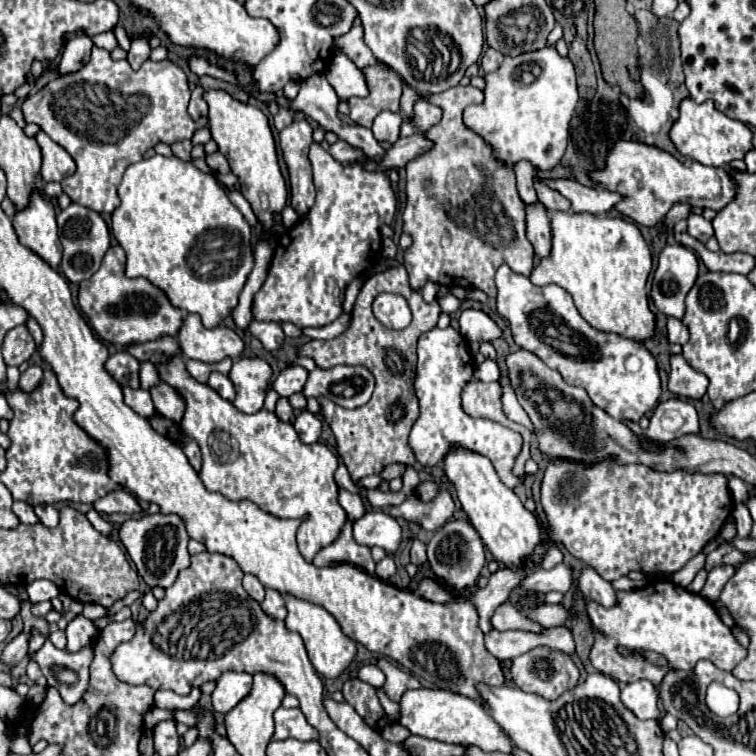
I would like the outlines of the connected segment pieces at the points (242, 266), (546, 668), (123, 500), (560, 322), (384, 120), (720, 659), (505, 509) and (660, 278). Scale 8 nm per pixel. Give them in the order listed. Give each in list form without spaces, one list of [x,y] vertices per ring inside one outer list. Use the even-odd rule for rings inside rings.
[[[154,155],[152,159],[142,159],[140,163],[134,163],[126,169],[124,177],[122,177],[122,183],[118,185],[118,197],[120,197],[120,207],[114,209],[112,213],[112,233],[116,237],[116,241],[122,245],[122,249],[126,251],[126,277],[144,277],[148,279],[154,287],[158,287],[160,291],[166,293],[166,297],[170,299],[170,303],[182,311],[188,311],[188,313],[196,313],[202,317],[202,323],[204,327],[208,329],[214,329],[218,327],[238,305],[238,295],[254,267],[254,251],[252,251],[252,233],[250,233],[250,227],[248,223],[244,221],[242,213],[232,205],[232,201],[228,199],[228,195],[224,193],[224,189],[216,183],[216,179],[208,173],[202,173],[194,163],[190,161],[182,161],[178,159],[176,155],[172,157],[162,157],[162,155]]]
[[[546,647],[530,649],[528,653],[512,659],[510,671],[512,671],[516,687],[520,687],[526,693],[534,693],[534,695],[540,695],[544,699],[550,699],[550,701],[558,699],[564,691],[572,689],[578,683],[578,677],[580,677],[570,655],[566,655],[562,651],[552,651],[552,649],[546,649]]]
[[[118,491],[118,493],[110,493],[102,499],[98,499],[92,505],[98,513],[108,515],[108,513],[124,513],[124,515],[134,515],[134,513],[142,513],[144,509],[140,507],[138,499],[134,495],[130,495],[128,491]]]
[[[500,265],[496,271],[496,287],[498,287],[498,297],[496,297],[498,313],[504,319],[508,319],[510,329],[514,329],[514,341],[518,347],[532,351],[548,367],[558,369],[566,383],[584,387],[592,403],[604,409],[614,419],[632,419],[638,423],[638,419],[646,411],[654,409],[654,405],[658,403],[658,395],[660,395],[660,377],[658,377],[656,361],[646,347],[642,347],[640,343],[632,339],[618,337],[614,333],[598,333],[596,329],[586,325],[586,321],[576,311],[570,293],[566,293],[558,285],[536,287],[530,283],[528,277],[514,273],[508,265]]]
[[[382,111],[372,125],[372,133],[378,141],[386,141],[386,143],[396,143],[400,137],[400,125],[402,125],[402,117],[398,113],[390,113],[390,111]]]
[[[658,579],[632,591],[618,591],[616,603],[612,607],[602,607],[588,599],[584,609],[594,635],[590,663],[596,671],[610,675],[618,683],[648,679],[656,689],[660,689],[666,671],[690,671],[700,659],[712,661],[718,669],[732,671],[746,657],[746,649],[732,635],[730,627],[722,623],[714,605],[670,579]],[[620,647],[628,647],[634,653],[622,655]],[[646,651],[662,655],[666,665],[658,667],[650,663],[644,657]]]
[[[452,447],[444,455],[442,467],[456,489],[458,501],[468,515],[468,521],[474,525],[494,559],[508,567],[520,565],[532,553],[534,545],[542,541],[540,525],[536,517],[524,509],[514,491],[500,481],[494,465],[490,465],[490,459],[464,447]]]
[[[666,245],[658,257],[658,269],[652,279],[654,305],[664,313],[682,319],[684,297],[698,277],[698,259],[684,245]]]

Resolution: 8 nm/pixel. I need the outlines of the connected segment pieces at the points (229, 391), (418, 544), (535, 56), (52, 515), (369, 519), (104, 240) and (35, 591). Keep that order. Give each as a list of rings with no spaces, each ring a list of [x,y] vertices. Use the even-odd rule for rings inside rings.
[[[214,371],[214,373],[210,375],[210,379],[208,379],[208,385],[210,385],[220,397],[224,397],[226,401],[234,401],[234,385],[232,385],[232,381],[228,379],[228,375],[222,375],[222,373]]]
[[[414,539],[414,543],[412,543],[412,549],[410,549],[410,561],[412,561],[414,565],[426,563],[426,545],[424,545],[422,541],[418,541],[418,539]]]
[[[544,47],[540,51],[522,53],[518,57],[506,55],[504,63],[496,71],[484,75],[484,81],[486,81],[484,101],[480,105],[470,105],[464,109],[466,127],[478,133],[486,141],[486,145],[490,145],[492,155],[504,163],[514,165],[518,161],[530,161],[540,171],[550,171],[558,167],[566,149],[570,119],[578,103],[576,73],[574,73],[574,65],[570,63],[570,59],[562,59],[554,47]],[[530,67],[540,67],[540,75],[534,77],[532,83],[526,83],[524,71]]]
[[[36,505],[34,507],[38,519],[46,527],[56,527],[58,525],[58,511],[52,505]]]
[[[368,511],[354,521],[354,539],[366,547],[382,547],[386,553],[394,553],[402,539],[402,527],[394,517],[382,511]]]
[[[70,203],[66,209],[62,209],[58,213],[58,239],[64,249],[60,269],[62,269],[64,277],[72,283],[90,279],[98,271],[98,267],[110,247],[110,233],[108,233],[106,221],[96,211],[76,205],[76,203]]]
[[[38,579],[30,585],[26,585],[26,591],[28,591],[28,599],[30,603],[38,603],[38,601],[50,601],[54,597],[58,597],[58,587],[48,581],[48,579]]]

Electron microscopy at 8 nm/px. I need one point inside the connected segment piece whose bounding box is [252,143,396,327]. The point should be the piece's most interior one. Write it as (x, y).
(340, 237)

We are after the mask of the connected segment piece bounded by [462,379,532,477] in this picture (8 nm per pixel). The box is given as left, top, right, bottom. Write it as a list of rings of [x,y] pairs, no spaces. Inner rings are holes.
[[[472,379],[462,391],[462,409],[470,417],[494,419],[494,421],[498,421],[498,423],[502,423],[502,425],[506,425],[506,427],[510,427],[522,435],[522,439],[524,439],[522,453],[516,457],[512,473],[516,477],[524,477],[524,463],[530,457],[528,449],[530,449],[532,433],[524,425],[518,425],[506,417],[506,413],[502,409],[502,387],[500,387],[500,383],[498,381],[484,383],[484,381]]]

